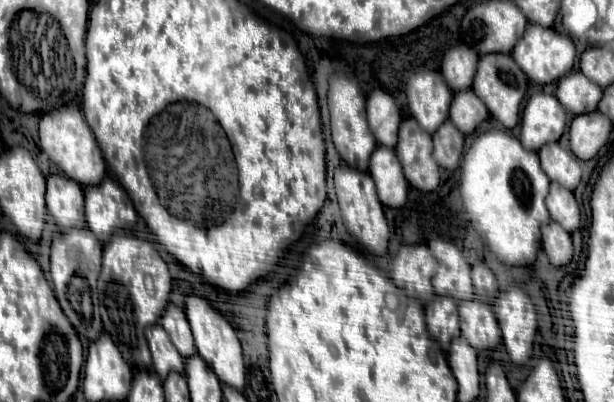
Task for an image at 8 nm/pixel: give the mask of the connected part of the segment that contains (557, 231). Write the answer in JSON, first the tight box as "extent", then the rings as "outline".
{"extent":[542,221,572,265],"outline":[[[556,221],[542,227],[542,247],[552,265],[566,265],[572,259],[572,239],[570,233]]]}

